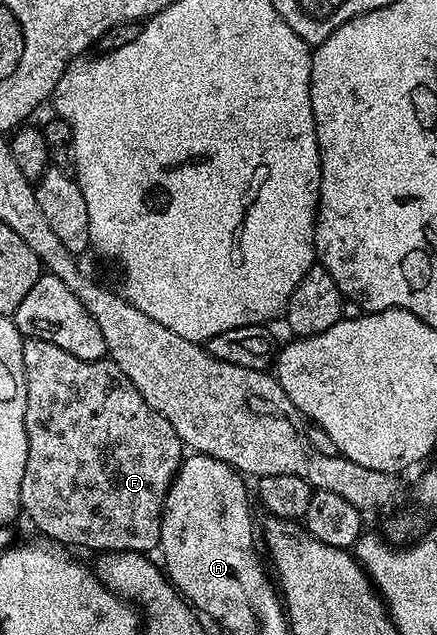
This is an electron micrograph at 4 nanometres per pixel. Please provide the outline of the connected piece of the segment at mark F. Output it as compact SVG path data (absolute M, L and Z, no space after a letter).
M26 337L20 342L23 347L23 363L25 364L25 470L19 482L19 505L29 516L29 521L50 542L62 541L65 545L78 545L81 549L97 549L103 553L144 553L152 554L161 543L161 516L167 499L167 491L173 482L173 476L183 460L183 446L179 435L175 435L175 427L159 415L151 407L147 407L147 399L135 391L135 383L119 371L114 361L102 359L88 361L75 359L67 351L55 347L55 343L47 343L43 339Z

